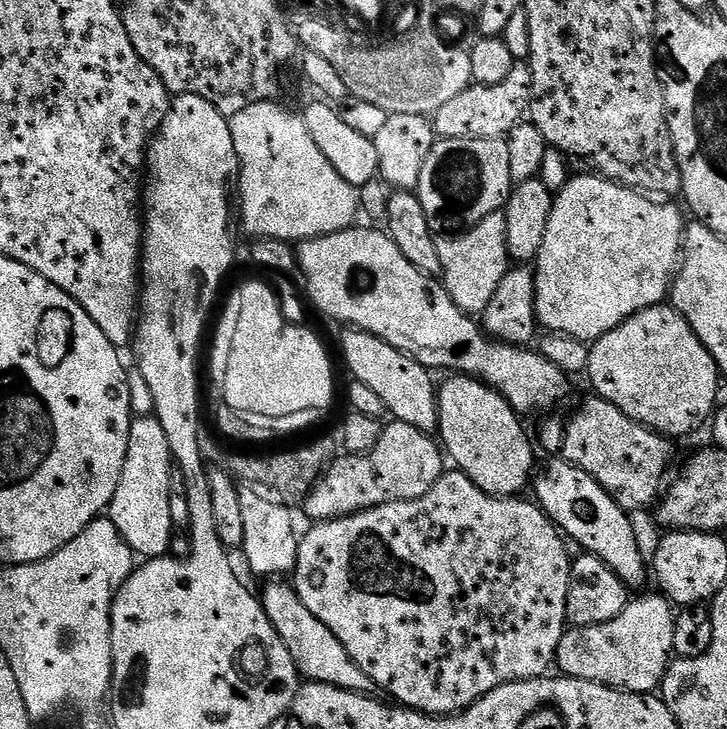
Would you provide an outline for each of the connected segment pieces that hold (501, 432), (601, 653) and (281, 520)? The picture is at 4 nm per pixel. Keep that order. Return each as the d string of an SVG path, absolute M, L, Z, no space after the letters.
M452 374L447 377L445 384L439 385L436 393L438 402L438 440L446 453L447 459L452 460L459 471L465 472L477 486L491 496L516 498L521 495L524 487L529 487L537 467L536 456L532 453L532 444L520 425L521 417L508 405L508 399L500 395L494 388L489 388L483 380L473 378L468 374Z
M663 594L655 595L640 596L637 600L636 597L629 599L622 614L618 614L618 618L610 622L585 628L569 627L556 651L555 667L563 675L582 678L586 682L598 682L602 686L621 688L623 692L655 693L663 685L664 676L668 673L668 665L674 659L672 647L676 625L676 612L672 601Z
M252 486L241 487L240 497L242 498L242 531L246 534L242 553L244 552L244 560L248 563L249 570L256 576L268 576L266 578L284 578L287 577L287 572L288 575L295 573L300 541L296 524L292 521L293 509L269 498L263 491Z

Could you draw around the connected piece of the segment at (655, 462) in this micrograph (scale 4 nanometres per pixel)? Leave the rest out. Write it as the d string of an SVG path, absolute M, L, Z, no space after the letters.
M600 396L589 397L568 421L548 420L541 426L540 440L545 450L552 452L548 454L558 453L559 459L567 464L586 470L625 512L637 514L643 508L651 509L661 499L666 484L664 475L672 464L673 441L634 422L634 418L626 418L618 406Z

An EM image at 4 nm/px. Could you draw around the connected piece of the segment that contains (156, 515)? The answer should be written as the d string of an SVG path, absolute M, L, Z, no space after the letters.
M155 415L135 417L127 440L126 460L118 488L108 507L108 518L118 527L123 540L141 559L167 555L175 524L170 516L170 471L174 461L161 422Z

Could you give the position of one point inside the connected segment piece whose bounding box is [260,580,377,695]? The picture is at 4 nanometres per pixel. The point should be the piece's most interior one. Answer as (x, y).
(319, 657)

